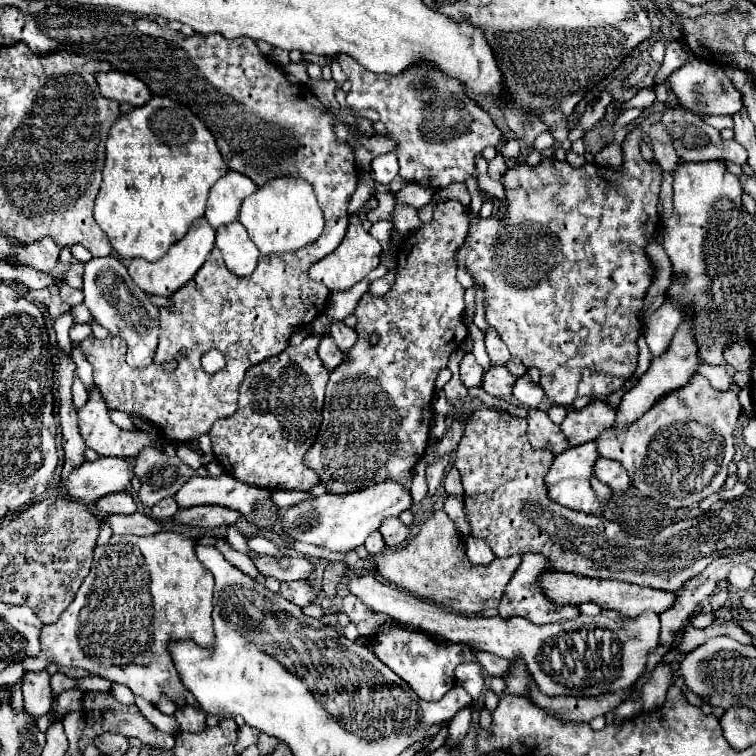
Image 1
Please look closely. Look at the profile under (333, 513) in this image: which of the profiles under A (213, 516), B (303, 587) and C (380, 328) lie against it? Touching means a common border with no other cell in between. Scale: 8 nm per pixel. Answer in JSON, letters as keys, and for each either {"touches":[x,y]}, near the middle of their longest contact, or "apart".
{"A":"apart","B":"apart","C":{"touches":[369,485]}}

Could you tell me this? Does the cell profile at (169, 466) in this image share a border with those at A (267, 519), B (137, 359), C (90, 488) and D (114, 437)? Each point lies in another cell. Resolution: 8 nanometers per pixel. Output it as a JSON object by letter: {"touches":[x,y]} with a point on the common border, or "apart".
{"A":{"touches":[184,483]},"B":"apart","C":{"touches":[132,467]},"D":{"touches":[145,447]}}

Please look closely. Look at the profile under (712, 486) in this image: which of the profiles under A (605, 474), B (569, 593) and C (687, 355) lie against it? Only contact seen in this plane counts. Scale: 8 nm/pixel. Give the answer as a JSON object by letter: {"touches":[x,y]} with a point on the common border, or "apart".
{"A":{"touches":[620,463]},"B":"apart","C":{"touches":[655,403]}}

